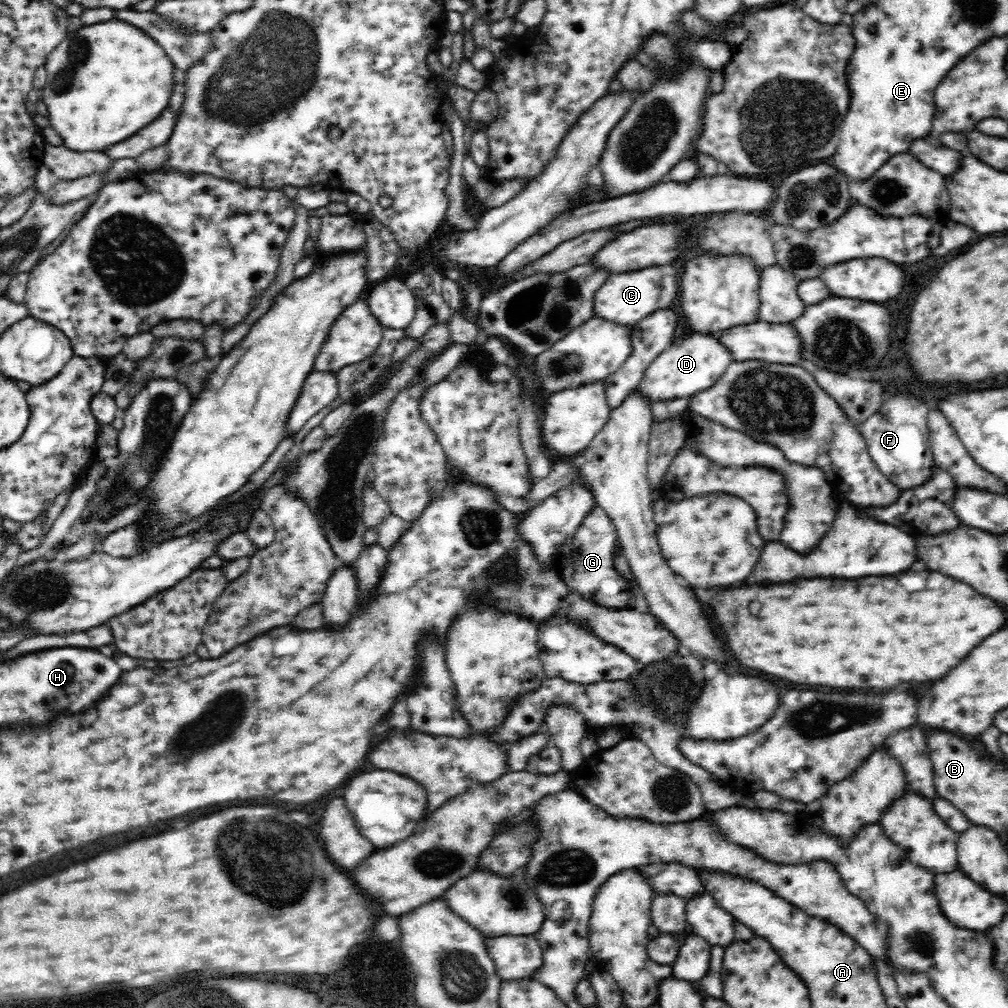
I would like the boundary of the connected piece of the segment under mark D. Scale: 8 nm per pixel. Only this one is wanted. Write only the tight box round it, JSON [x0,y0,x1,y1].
[639,331,734,403]

